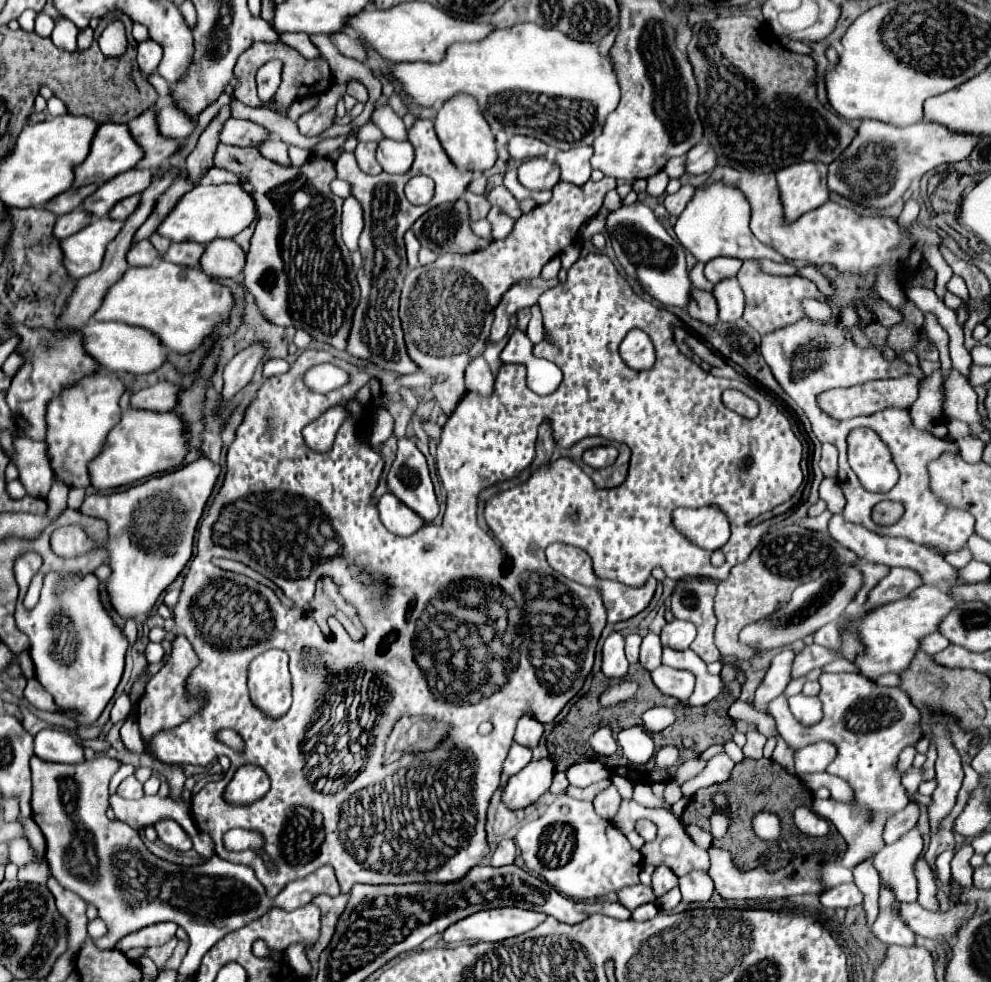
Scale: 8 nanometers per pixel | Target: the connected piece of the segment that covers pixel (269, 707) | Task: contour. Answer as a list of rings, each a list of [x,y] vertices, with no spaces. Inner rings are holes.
[[[269,649],[249,665],[249,689],[253,703],[271,717],[283,717],[291,707],[291,677],[287,653]]]

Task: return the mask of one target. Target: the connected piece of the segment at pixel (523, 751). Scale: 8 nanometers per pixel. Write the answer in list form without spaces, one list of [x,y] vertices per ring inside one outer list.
[[[513,743],[513,747],[511,747],[511,751],[509,751],[509,757],[507,757],[507,761],[505,761],[505,767],[503,767],[503,771],[509,775],[509,777],[513,777],[515,773],[519,773],[525,765],[529,765],[531,763],[531,749],[529,747],[523,747],[523,745],[519,745],[519,743]]]

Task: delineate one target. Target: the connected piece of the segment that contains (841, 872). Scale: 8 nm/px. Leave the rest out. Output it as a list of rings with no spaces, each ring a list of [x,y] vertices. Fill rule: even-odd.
[[[827,863],[827,865],[821,867],[821,881],[823,881],[825,889],[837,887],[841,883],[849,883],[851,879],[853,879],[851,869],[845,869],[839,863]]]

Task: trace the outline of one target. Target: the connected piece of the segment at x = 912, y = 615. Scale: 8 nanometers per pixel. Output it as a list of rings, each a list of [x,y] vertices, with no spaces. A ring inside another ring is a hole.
[[[921,585],[909,597],[877,607],[873,613],[861,617],[861,621],[853,625],[865,643],[865,653],[855,661],[861,675],[865,675],[869,681],[877,681],[877,677],[885,673],[905,671],[919,649],[921,637],[939,631],[937,625],[941,625],[941,621],[953,611],[953,605],[957,605],[953,595],[941,591],[937,585]]]

